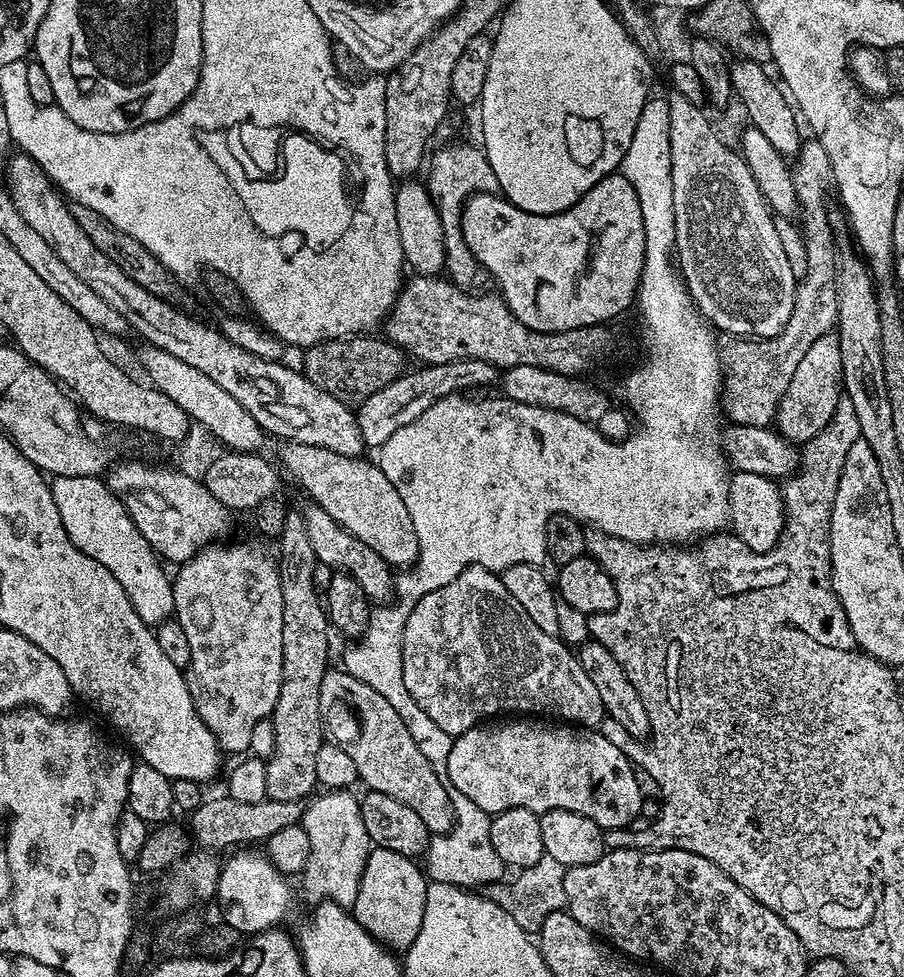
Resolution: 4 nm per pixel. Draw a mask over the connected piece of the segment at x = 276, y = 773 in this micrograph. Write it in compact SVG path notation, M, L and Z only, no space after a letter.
M289 510L286 514L286 526L278 538L278 544L280 544L278 567L284 607L282 610L282 690L278 690L278 702L270 717L274 726L274 754L266 762L266 797L278 802L294 802L303 801L304 796L313 795L312 788L317 787L314 769L318 750L326 743L324 723L320 713L320 691L322 678L330 671L330 664L328 664L330 625L321 593L314 590L312 579L314 566L318 561L314 549L310 546L310 537L306 535L303 515L299 511Z

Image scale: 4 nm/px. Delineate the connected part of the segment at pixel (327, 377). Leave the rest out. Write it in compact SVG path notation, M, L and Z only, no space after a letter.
M361 334L346 336L339 340L323 340L321 344L311 344L303 349L304 376L314 386L326 390L326 394L334 394L338 402L349 406L358 406L370 398L370 394L378 394L382 386L394 382L405 371L405 353L387 338L375 340L375 335Z

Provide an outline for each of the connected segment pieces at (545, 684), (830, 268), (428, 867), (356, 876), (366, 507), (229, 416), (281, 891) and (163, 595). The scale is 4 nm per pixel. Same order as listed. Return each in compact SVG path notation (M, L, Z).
M471 564L466 570L462 570L462 574L458 574L458 578L454 578L454 582L446 582L446 586L426 594L426 598L422 598L416 603L410 618L406 618L406 630L402 638L402 678L406 678L406 690L410 690L410 694L418 702L418 706L422 706L422 710L426 710L426 714L430 714L434 723L442 726L442 730L446 730L446 734L450 734L453 738L461 736L466 730L487 721L484 720L487 716L496 716L499 712L512 712L508 714L541 712L544 715L541 717L555 718L557 721L589 730L599 729L606 720L602 698L598 698L598 689L594 686L594 682L590 682L586 670L582 670L577 653L563 640L546 634L546 630L538 630L538 626L534 626L534 622L530 622L530 618L526 618L526 610L522 610L522 606L518 606L518 602L514 602L514 598L510 598L510 590L506 590L503 579L497 573L477 564Z
M815 138L805 139L800 145L800 155L795 157L791 165L792 181L796 191L796 202L799 211L804 212L802 233L807 253L807 270L803 279L796 286L796 301L790 314L790 322L774 337L757 338L728 338L725 344L719 345L720 366L722 369L722 412L729 416L732 424L758 424L768 426L775 421L776 411L782 402L782 394L786 394L786 386L794 378L794 370L798 370L798 362L806 358L806 350L818 342L827 332L836 328L838 318L838 288L836 273L838 271L838 256L836 260L836 236L832 233L832 224L828 221L828 204L824 201L824 191L830 188L832 167L830 158L826 158L826 150L822 150L822 142Z
M463 798L453 799L452 809L456 811L456 821L452 823L452 828L449 832L433 835L429 839L428 850L422 857L422 867L427 879L437 884L453 884L469 890L480 890L503 881L506 865L490 846L489 813Z
M328 790L317 795L312 805L303 809L302 823L306 830L306 838L310 840L310 858L302 873L304 888L313 896L313 901L332 900L341 907L351 909L354 898L358 896L358 882L362 880L362 870L366 866L366 858L370 851L370 841L366 834L366 826L362 826L360 800L352 797L348 790Z
M284 442L279 445L280 460L284 468L304 487L304 492L311 503L316 504L338 526L342 526L358 542L366 542L370 550L374 550L396 570L404 570L415 565L418 550L418 534L414 534L414 522L410 522L410 510L406 510L406 502L402 502L402 494L394 490L394 482L386 478L379 463L368 461L368 458L334 454L334 450L326 450L322 446L306 446Z
M151 346L142 348L138 355L142 366L148 371L147 383L166 394L166 398L171 398L176 405L182 406L189 421L204 426L225 449L233 452L256 452L263 449L260 447L264 444L266 433L258 426L258 422L254 422L254 418L250 418L250 410L246 410L242 402L237 402L231 394L226 394L218 382L206 378L206 374L199 370L194 370L194 366L186 366L186 362L174 358L174 354L166 354L166 350Z
M236 850L231 853L232 857L227 861L223 861L220 869L220 877L218 878L218 886L216 887L215 903L220 903L220 916L222 920L230 926L234 926L235 930L243 934L255 934L257 932L266 932L275 929L284 920L284 915L288 912L288 884L284 873L274 867L268 861L267 855L256 852L254 850Z
M57 476L51 481L54 494L54 506L58 506L58 514L62 514L62 526L66 526L66 534L82 554L94 558L94 562L102 562L118 582L122 582L122 590L130 598L138 618L149 626L163 624L174 613L174 594L172 593L172 580L164 577L160 569L161 557L157 556L152 548L142 538L138 526L130 518L126 506L108 489L107 483L100 476Z

